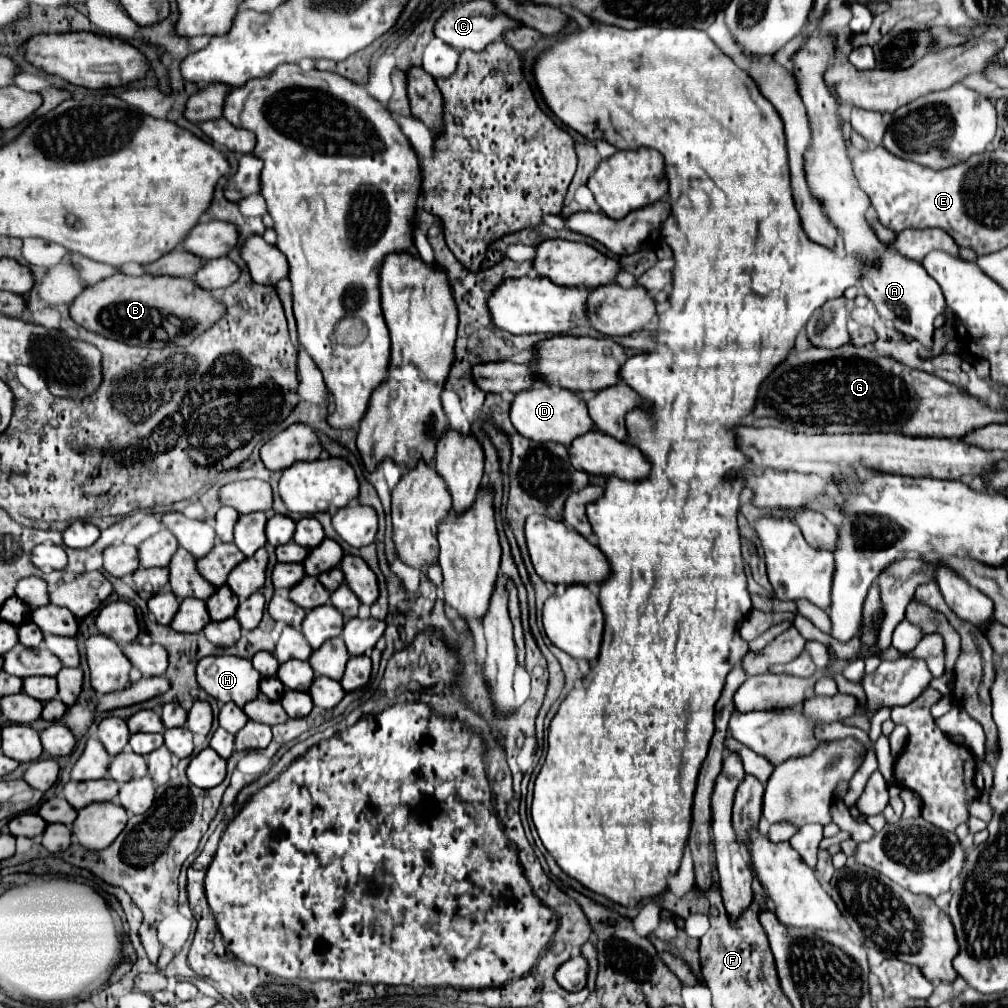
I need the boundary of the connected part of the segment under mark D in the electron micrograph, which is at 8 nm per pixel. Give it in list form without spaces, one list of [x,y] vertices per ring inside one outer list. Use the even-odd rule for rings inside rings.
[[[541,382],[529,390],[515,394],[509,416],[511,416],[515,430],[521,436],[537,440],[537,442],[551,440],[551,442],[559,442],[563,446],[569,446],[575,436],[581,436],[593,428],[593,422],[587,414],[587,406],[583,400],[579,400],[565,388],[555,388],[555,386],[541,384]]]

